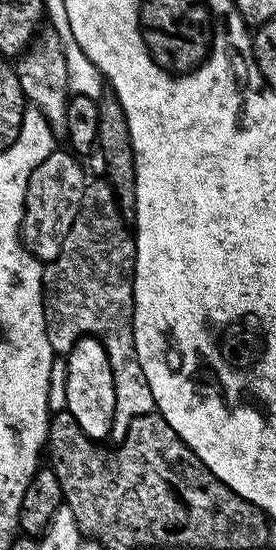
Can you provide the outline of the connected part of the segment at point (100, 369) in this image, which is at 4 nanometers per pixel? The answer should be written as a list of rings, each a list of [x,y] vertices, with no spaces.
[[[80,337],[64,358],[67,363],[67,403],[65,409],[75,415],[75,423],[91,440],[101,443],[113,432],[115,419],[115,379],[107,351],[98,337]]]

